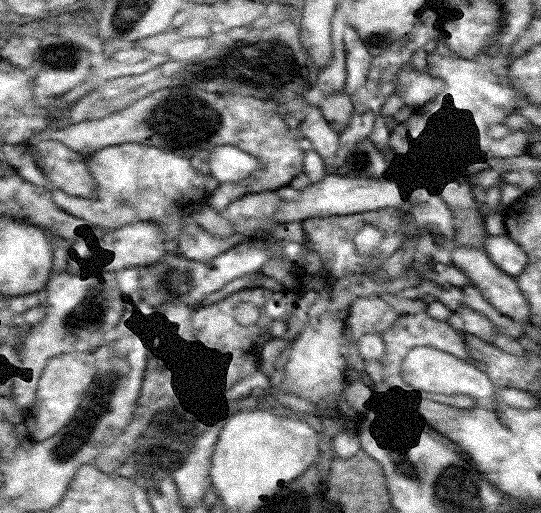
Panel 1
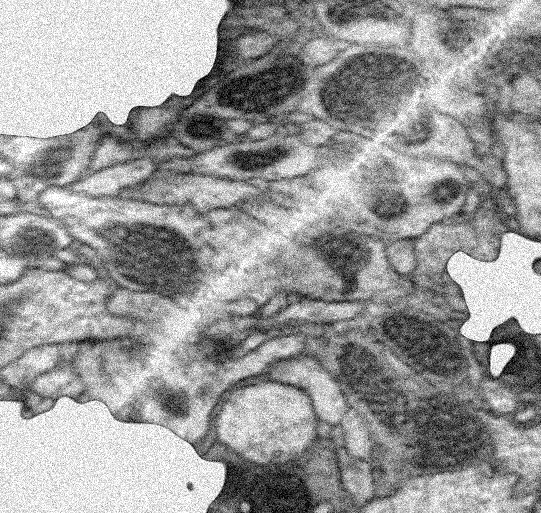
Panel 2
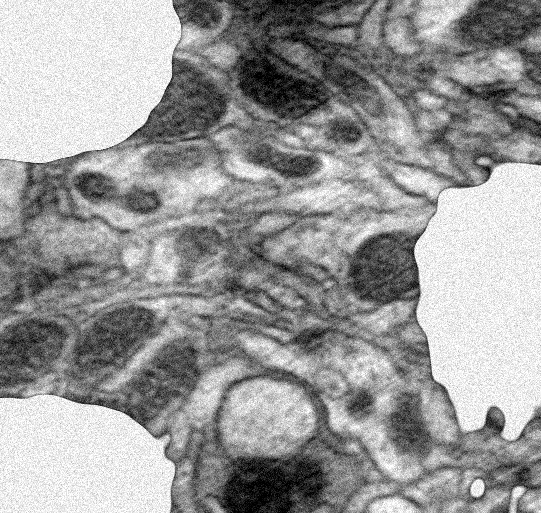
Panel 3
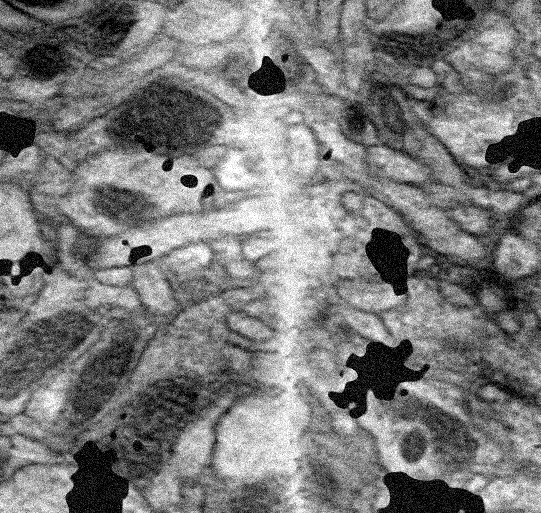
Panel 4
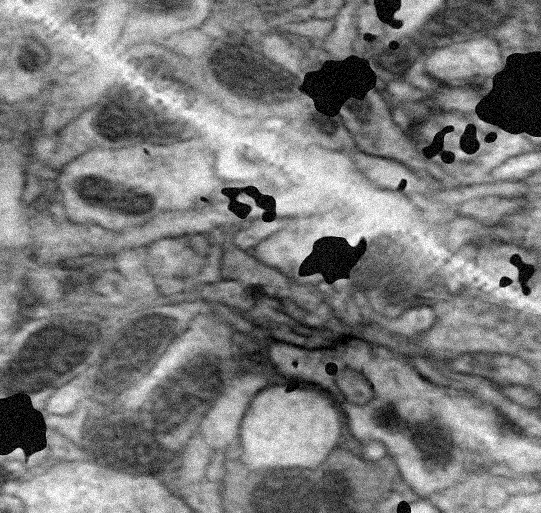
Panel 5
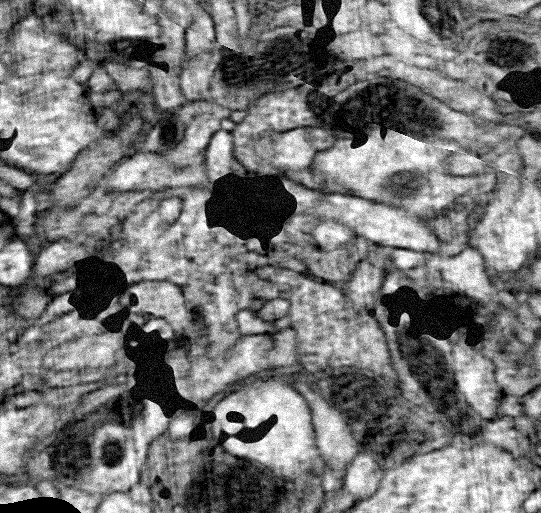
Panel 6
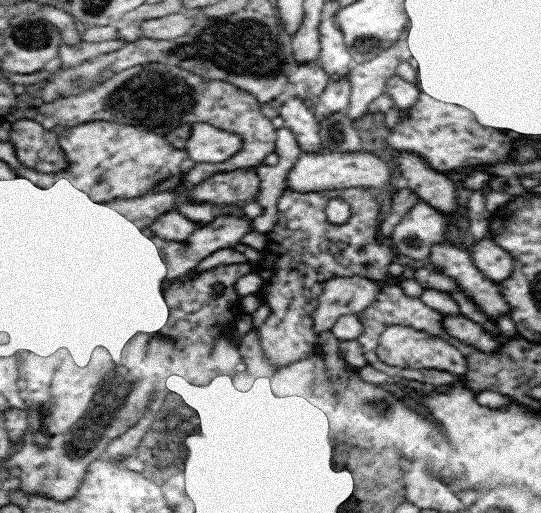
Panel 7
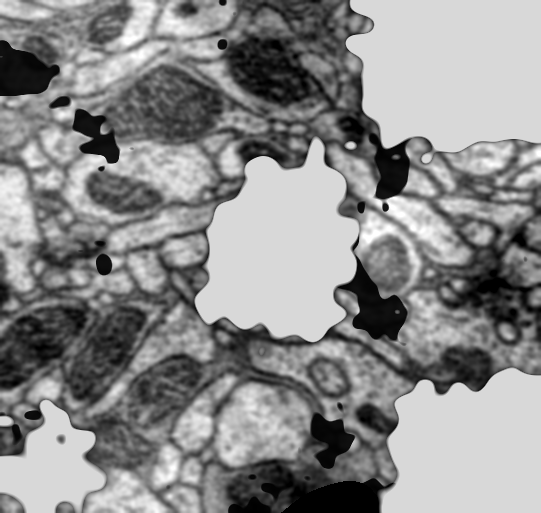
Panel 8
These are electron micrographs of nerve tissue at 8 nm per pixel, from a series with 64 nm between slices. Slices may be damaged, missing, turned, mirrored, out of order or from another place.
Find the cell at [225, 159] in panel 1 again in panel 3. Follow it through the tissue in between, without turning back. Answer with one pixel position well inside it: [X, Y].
[268, 162]

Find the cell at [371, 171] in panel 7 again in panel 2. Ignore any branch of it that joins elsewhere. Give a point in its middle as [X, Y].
[106, 183]

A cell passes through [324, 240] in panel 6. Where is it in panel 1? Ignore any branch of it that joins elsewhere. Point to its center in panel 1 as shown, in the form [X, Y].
[196, 244]

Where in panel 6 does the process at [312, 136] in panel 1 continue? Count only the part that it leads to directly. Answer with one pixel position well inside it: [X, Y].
[190, 152]

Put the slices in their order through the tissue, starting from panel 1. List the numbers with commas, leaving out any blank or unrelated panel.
1, 7, 6, 4, 8, 5, 3, 2

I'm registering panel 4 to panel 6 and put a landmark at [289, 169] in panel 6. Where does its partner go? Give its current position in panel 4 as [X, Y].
[237, 187]

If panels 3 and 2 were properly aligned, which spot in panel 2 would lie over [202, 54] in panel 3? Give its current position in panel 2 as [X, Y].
[344, 48]

